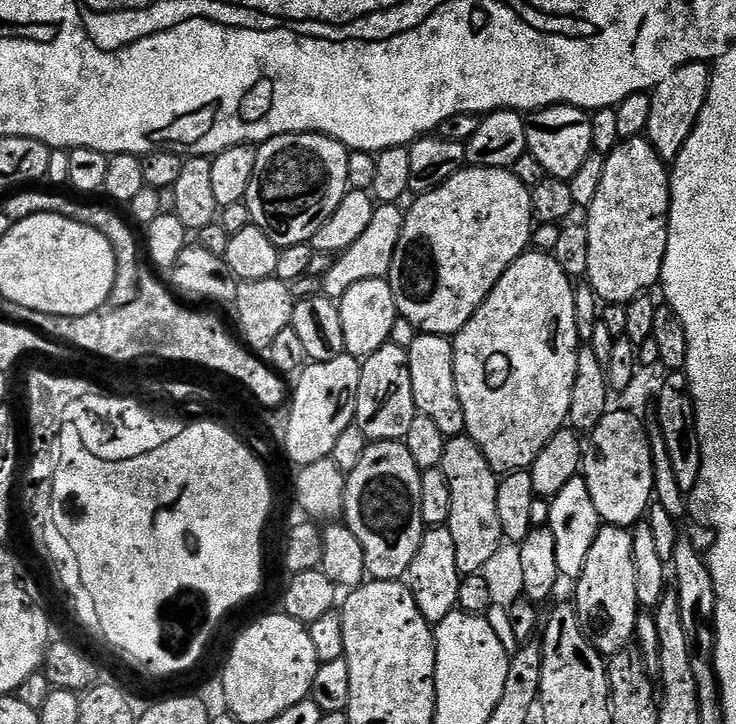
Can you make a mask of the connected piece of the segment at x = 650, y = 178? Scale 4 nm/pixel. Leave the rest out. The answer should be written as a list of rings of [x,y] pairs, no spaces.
[[[644,136],[621,140],[613,152],[604,157],[602,186],[594,194],[594,202],[586,209],[586,227],[590,234],[590,266],[587,283],[592,285],[597,297],[604,304],[632,303],[637,296],[645,295],[648,288],[656,288],[660,283],[660,271],[666,258],[668,245],[668,211],[672,201],[669,165],[654,150],[654,146]]]

